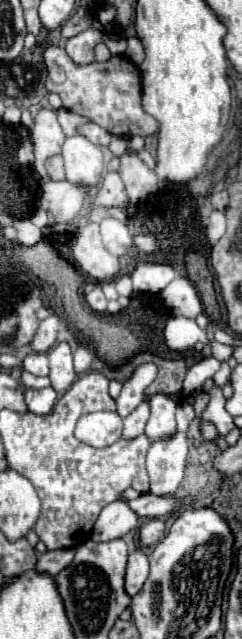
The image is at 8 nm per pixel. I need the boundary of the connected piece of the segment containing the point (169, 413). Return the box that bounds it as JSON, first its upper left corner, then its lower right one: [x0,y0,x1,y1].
[145,393,177,441]

